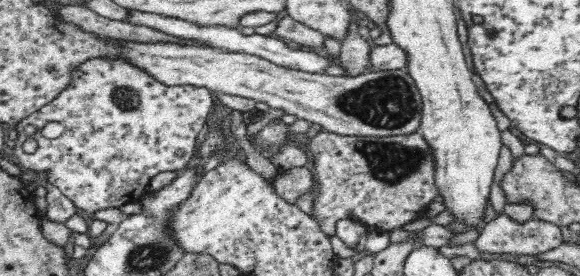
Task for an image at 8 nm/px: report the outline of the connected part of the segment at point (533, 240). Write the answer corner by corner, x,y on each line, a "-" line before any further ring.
502,213
492,221
485,224
481,235
474,242
479,253
489,254
541,254
547,250
553,250
562,243
561,227
535,218
524,223
517,223
509,216

